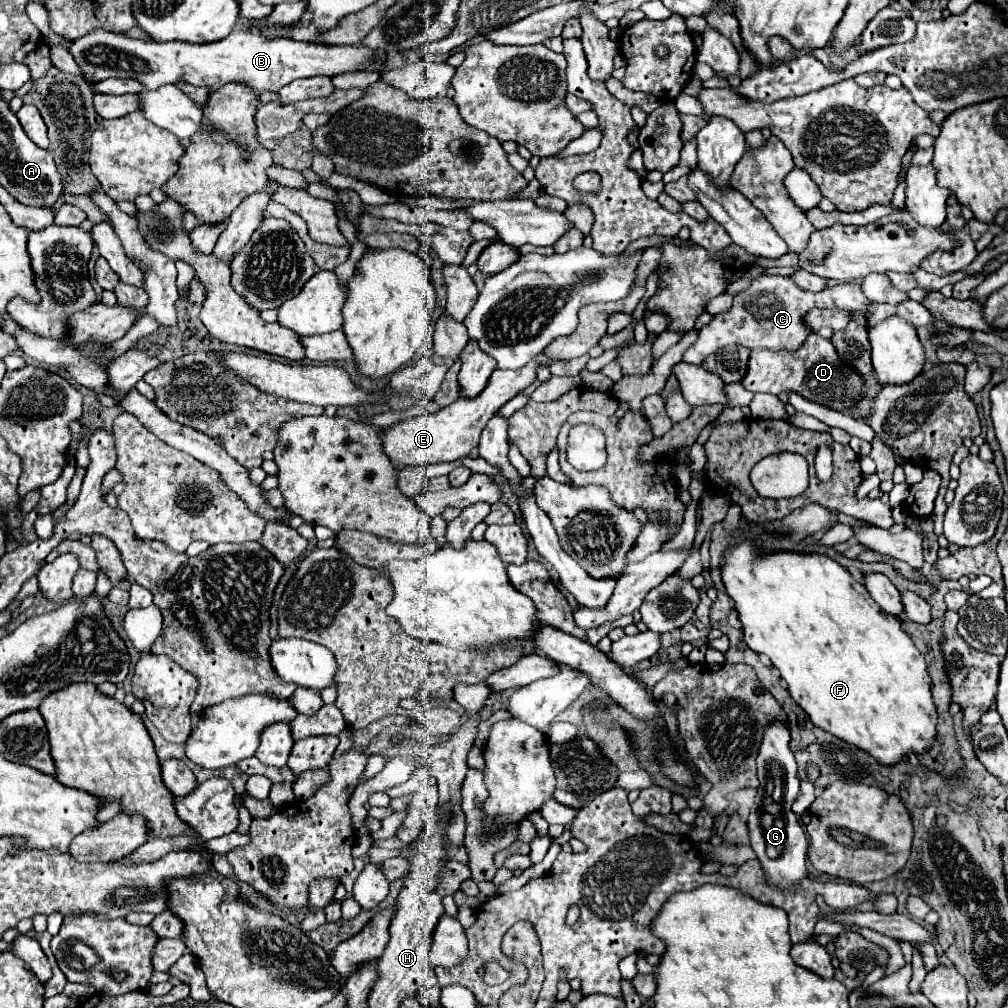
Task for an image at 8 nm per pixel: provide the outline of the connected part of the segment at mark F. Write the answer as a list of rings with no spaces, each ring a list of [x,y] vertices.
[[[743,542],[725,554],[721,576],[743,622],[747,646],[771,658],[787,682],[791,698],[809,714],[817,728],[871,754],[871,758],[883,766],[899,764],[909,754],[923,754],[933,746],[937,710],[931,696],[931,676],[925,658],[901,628],[901,592],[887,576],[867,574],[863,586],[841,564],[827,556],[795,552],[759,556],[753,542]]]

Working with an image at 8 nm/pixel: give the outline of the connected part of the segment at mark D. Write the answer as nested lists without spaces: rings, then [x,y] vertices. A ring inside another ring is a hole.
[[[811,334],[809,340],[803,344],[797,352],[771,352],[771,350],[753,350],[749,358],[749,370],[747,376],[741,380],[741,384],[751,392],[769,392],[769,394],[781,394],[781,392],[797,392],[805,400],[817,402],[821,406],[827,406],[831,410],[845,410],[857,404],[865,396],[867,384],[865,380],[855,374],[853,370],[839,358],[835,346],[821,338],[819,334]]]

